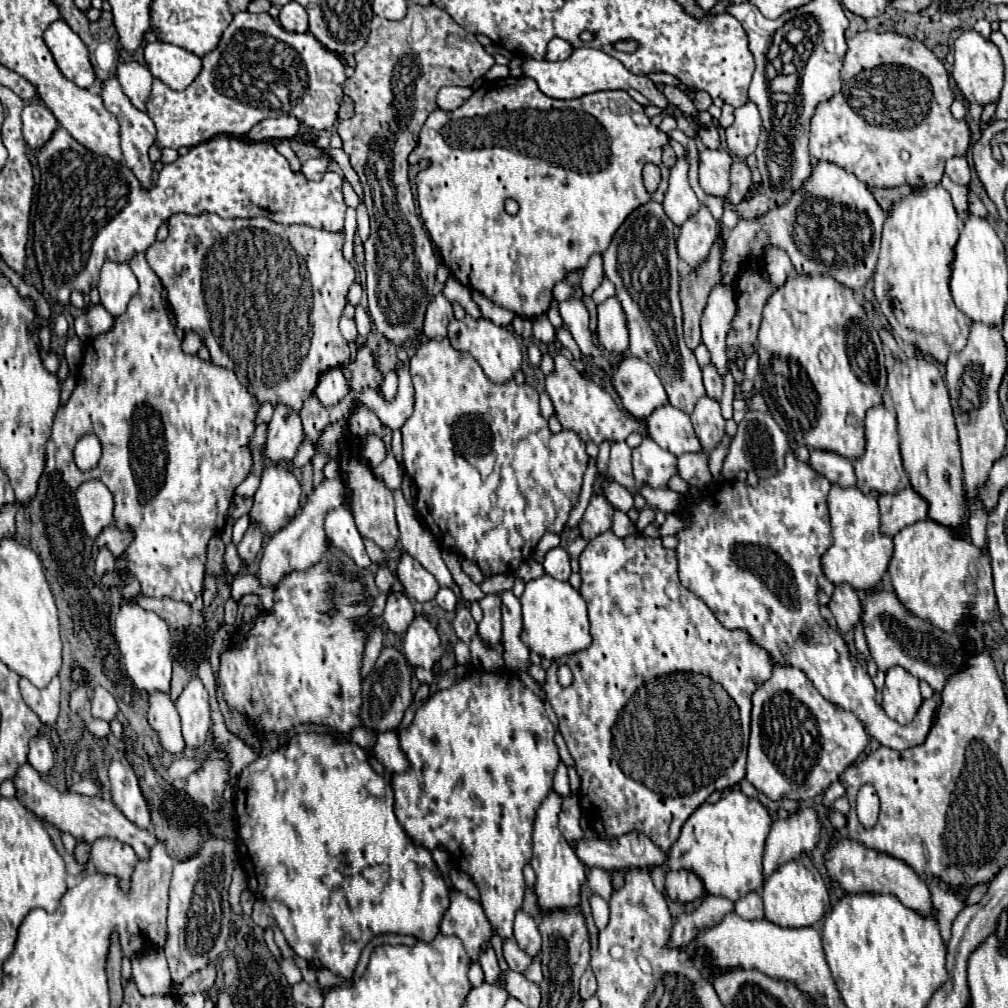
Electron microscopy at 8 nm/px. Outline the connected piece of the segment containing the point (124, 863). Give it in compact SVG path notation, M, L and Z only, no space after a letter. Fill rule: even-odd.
M99 838L93 842L91 862L97 872L101 872L105 876L119 878L121 890L129 890L131 874L133 874L135 862L137 862L137 856L131 850L131 846L121 844L119 840Z

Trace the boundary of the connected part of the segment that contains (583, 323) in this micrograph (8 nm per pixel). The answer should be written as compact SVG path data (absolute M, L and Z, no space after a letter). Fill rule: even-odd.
M577 298L561 302L559 312L565 318L563 322L569 324L569 330L573 334L575 342L579 344L579 350L583 352L583 356L587 356L595 368L605 370L609 376L613 376L613 368L611 368L609 360L605 358L603 350L593 342L593 334L589 332L589 314L587 314L587 308L583 306L583 302Z

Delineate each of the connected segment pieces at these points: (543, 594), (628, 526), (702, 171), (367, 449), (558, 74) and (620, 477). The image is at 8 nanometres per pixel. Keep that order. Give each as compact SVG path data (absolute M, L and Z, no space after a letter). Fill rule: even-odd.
M545 574L525 584L525 590L519 600L523 608L521 640L531 652L543 658L555 660L555 658L579 652L591 644L585 600L569 582L559 582L549 574Z
M615 510L615 518L613 518L613 528L611 528L619 538L629 536L635 532L635 524L629 520L629 516L621 510Z
M703 150L699 154L699 184L711 194L725 198L729 192L731 156L725 150Z
M369 434L361 446L361 458L367 460L371 468L377 468L387 458L387 448L385 448L383 440L375 434Z
M575 48L573 54L567 60L561 60L561 62L527 60L523 64L523 72L525 72L525 76L535 78L537 84L539 84L539 90L543 94L547 94L549 98L571 100L571 98L579 98L579 96L599 92L599 90L629 90L629 88L635 88L637 92L647 96L651 100L651 104L655 104L659 108L669 104L667 98L657 92L655 84L647 76L631 74L617 58L605 54L603 50L597 50L597 48Z
M613 442L611 444L609 474L617 484L625 486L627 490L637 488L637 482L633 478L633 466L631 466L631 448L625 442Z

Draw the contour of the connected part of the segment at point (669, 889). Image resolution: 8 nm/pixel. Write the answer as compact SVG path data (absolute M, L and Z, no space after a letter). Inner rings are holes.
M667 870L667 874L665 874L665 894L667 894L667 898L671 898L679 904L695 902L703 894L703 884L693 872Z

